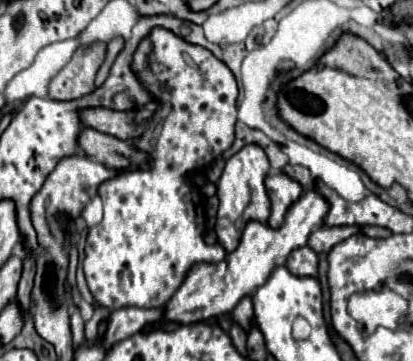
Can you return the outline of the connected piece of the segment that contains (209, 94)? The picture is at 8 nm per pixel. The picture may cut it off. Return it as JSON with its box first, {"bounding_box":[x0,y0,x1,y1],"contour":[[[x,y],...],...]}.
{"bounding_box":[84,28,238,310],"contour":[[[152,28],[150,34],[138,44],[132,58],[132,72],[136,76],[144,74],[144,86],[150,84],[148,72],[152,72],[152,90],[148,90],[158,102],[158,110],[152,120],[144,124],[142,136],[134,140],[134,144],[146,152],[148,168],[128,170],[112,180],[100,184],[98,194],[104,202],[104,220],[96,226],[88,228],[86,238],[86,258],[84,258],[84,274],[88,288],[100,306],[108,310],[138,306],[138,308],[158,308],[164,306],[172,294],[184,282],[188,270],[194,264],[216,264],[226,256],[226,250],[218,244],[204,242],[204,210],[202,210],[202,194],[188,180],[194,168],[206,168],[210,160],[214,160],[214,152],[226,152],[234,142],[234,124],[236,124],[236,98],[238,86],[230,68],[218,60],[210,50],[190,44],[176,36],[166,28]]]}

